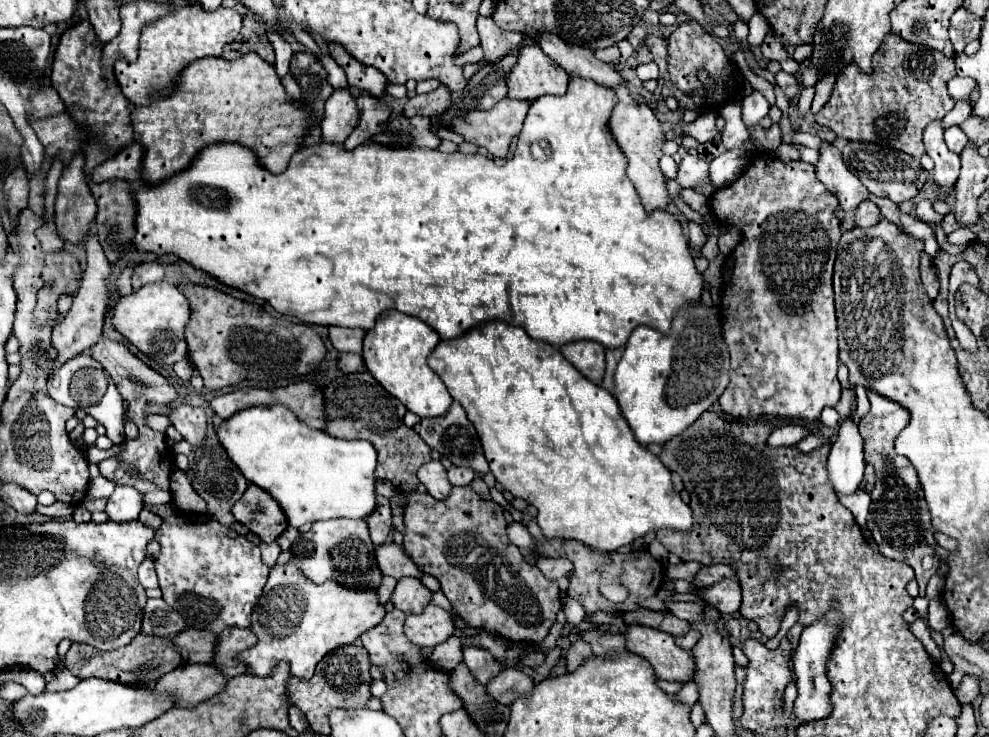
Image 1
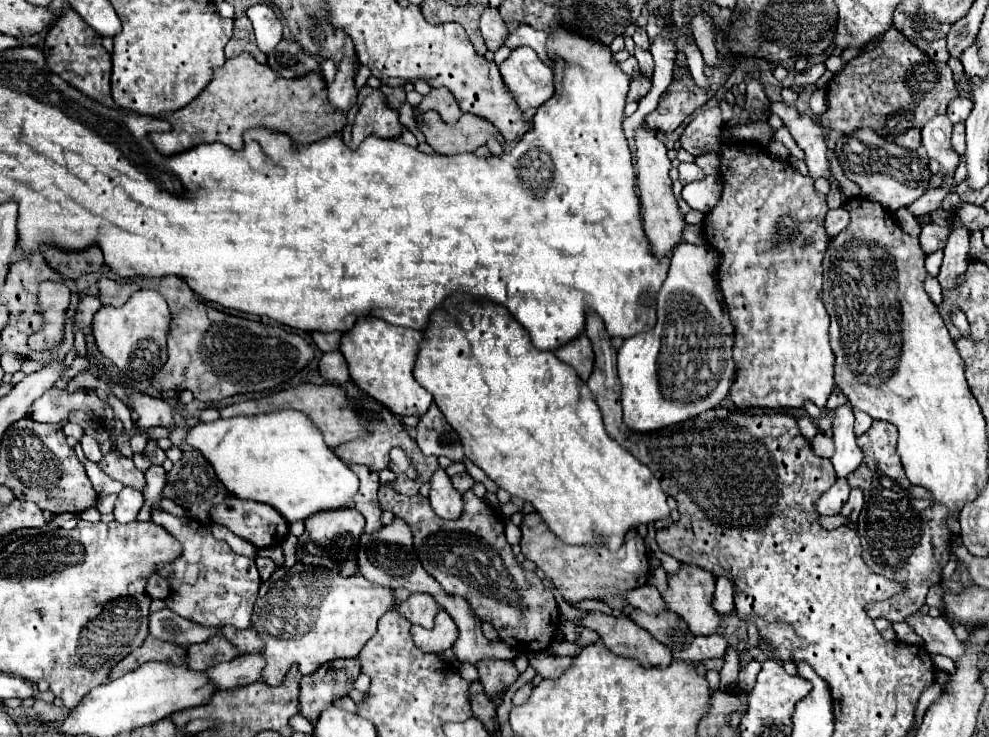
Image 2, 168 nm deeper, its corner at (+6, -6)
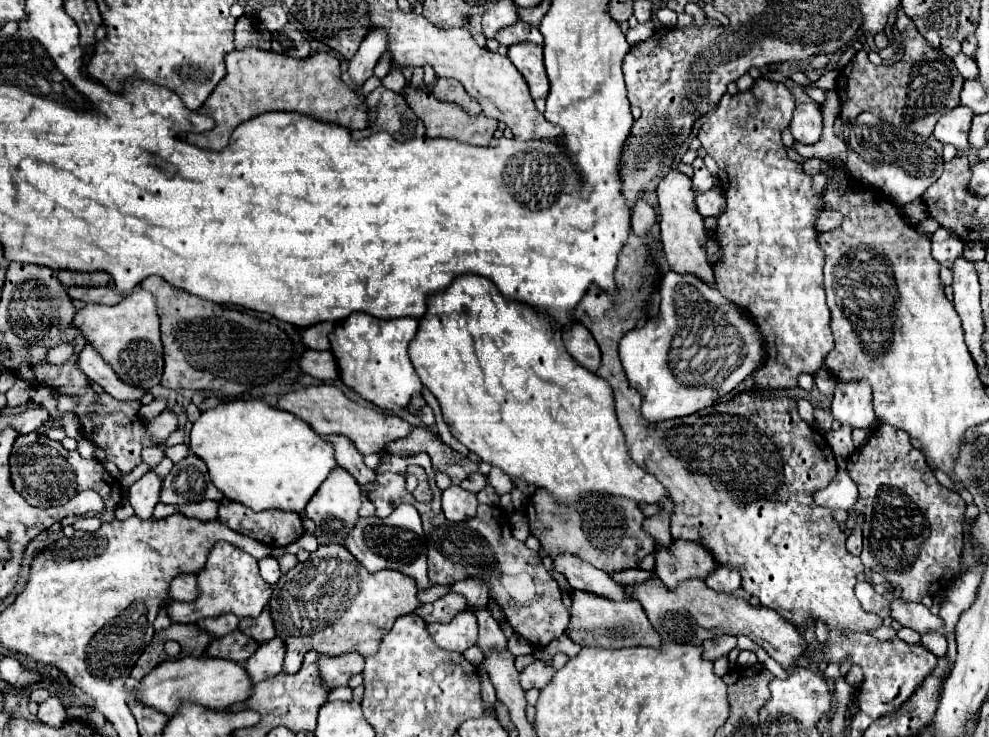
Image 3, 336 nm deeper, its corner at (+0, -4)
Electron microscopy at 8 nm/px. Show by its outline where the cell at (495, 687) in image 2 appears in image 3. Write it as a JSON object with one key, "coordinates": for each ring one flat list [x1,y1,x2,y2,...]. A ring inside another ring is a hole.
{"coordinates":[[487,608,475,610,475,616,479,620,479,642,477,646,487,652,491,648,495,650,505,650,507,648,507,638,503,636,497,620,491,616,491,612]]}

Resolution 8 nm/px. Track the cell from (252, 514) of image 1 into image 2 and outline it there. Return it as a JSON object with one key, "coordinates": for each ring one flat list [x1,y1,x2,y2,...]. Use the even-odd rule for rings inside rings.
{"coordinates":[[229,496,229,502,213,506,211,518,257,548,277,546,289,534,285,518,281,518,281,514,277,514,269,504,241,500,237,496]]}

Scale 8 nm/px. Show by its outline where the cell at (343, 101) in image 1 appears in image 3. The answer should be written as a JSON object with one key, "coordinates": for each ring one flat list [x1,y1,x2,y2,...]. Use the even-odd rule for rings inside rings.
{"coordinates":[[371,28,361,42,357,54,349,62,349,76,357,86,373,76,373,68,381,54,387,50,387,32,383,28]]}

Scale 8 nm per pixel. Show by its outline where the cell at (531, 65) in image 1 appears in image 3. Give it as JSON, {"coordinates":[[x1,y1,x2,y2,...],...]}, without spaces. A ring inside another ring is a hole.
{"coordinates":[[519,42,509,46,507,58,523,74,531,88,533,98,545,98,549,94,549,78,543,66,543,48,531,42]]}

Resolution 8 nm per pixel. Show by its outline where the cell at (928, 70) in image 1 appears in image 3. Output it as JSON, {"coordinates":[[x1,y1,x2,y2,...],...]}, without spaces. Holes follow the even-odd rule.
{"coordinates":[[899,12,897,16,897,28,899,32,905,36,905,58,893,66,875,66,869,58,867,58,867,52,861,50,857,52,857,56,845,66,841,68,839,72,839,78,837,78,837,96,841,100,841,112,839,116,843,120,855,120,861,112,871,112,875,116,879,116,881,120,885,122,891,122,895,128,909,128,911,132,919,134,919,136,931,136,933,134,933,128,937,124,937,120,953,110,955,106,959,106,959,92,963,88,963,76,957,72,953,60,949,56,945,56,941,50,933,48,921,34,919,30,915,28,913,20,909,20,909,16,905,12]]}

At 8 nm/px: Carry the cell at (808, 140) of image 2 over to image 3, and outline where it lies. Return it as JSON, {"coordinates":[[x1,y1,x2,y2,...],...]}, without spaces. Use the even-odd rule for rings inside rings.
{"coordinates":[[815,102,797,104,789,126,793,138,801,144,815,144,821,138,821,128,823,128,821,108]]}

